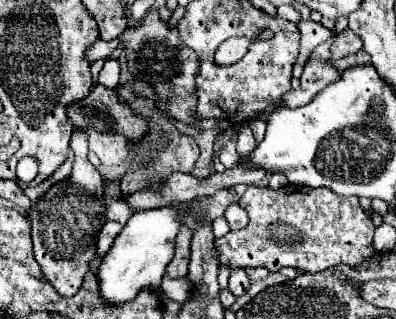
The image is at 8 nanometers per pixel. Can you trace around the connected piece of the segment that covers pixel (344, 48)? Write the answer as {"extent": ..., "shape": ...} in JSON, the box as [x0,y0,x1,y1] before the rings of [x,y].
{"extent":[330,29,362,59],"shape":[[[350,29],[342,31],[342,33],[334,39],[334,43],[332,43],[332,47],[330,47],[332,59],[342,59],[342,57],[346,57],[346,55],[350,55],[350,53],[358,53],[360,49],[362,49],[362,45],[356,45],[356,35],[354,35]]]}

